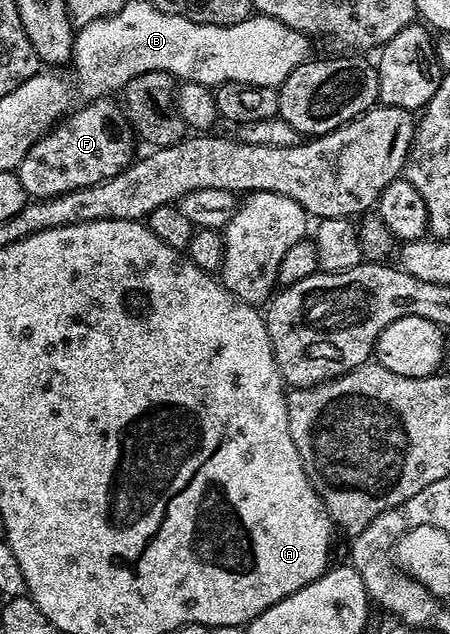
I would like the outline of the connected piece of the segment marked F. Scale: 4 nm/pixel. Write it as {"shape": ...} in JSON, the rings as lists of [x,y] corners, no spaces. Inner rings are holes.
{"shape":[[[101,97],[85,102],[81,111],[73,110],[30,148],[18,168],[28,196],[43,201],[74,189],[86,189],[90,185],[98,185],[103,179],[114,177],[133,162],[134,132],[121,104],[110,100]]]}

